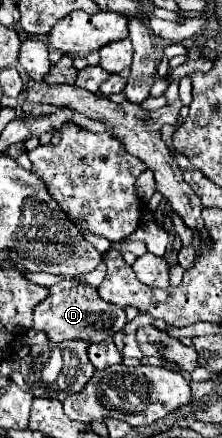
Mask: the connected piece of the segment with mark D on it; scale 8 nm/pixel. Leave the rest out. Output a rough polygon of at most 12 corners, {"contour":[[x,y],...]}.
{"contour":[[61,282],[35,306],[51,342],[101,342],[127,316],[83,282]]}

